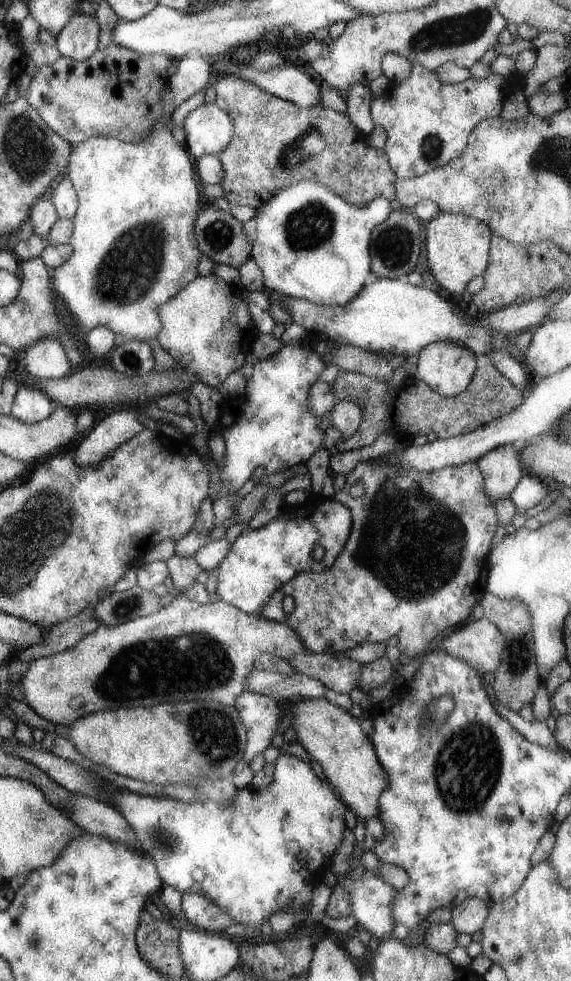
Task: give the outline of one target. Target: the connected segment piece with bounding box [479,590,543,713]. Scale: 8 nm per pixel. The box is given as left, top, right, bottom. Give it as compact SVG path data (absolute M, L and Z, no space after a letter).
M487 590L479 600L486 617L505 638L505 650L502 653L501 663L494 671L494 694L496 698L514 712L519 712L522 706L532 704L534 694L540 688L543 680L537 671L533 638L531 636L531 616L525 604L516 599L500 600Z

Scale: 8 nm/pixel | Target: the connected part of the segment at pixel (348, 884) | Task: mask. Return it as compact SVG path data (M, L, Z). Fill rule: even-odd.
M352 873L338 883L342 883L345 894L351 900L352 914L357 920L359 928L376 934L385 940L392 936L397 925L391 905L398 894L398 890L386 884L385 880L370 874L361 874L360 880L352 880Z

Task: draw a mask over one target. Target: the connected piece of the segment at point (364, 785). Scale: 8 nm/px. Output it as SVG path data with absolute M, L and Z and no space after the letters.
M325 698L307 699L294 706L285 704L285 712L292 712L291 726L296 730L300 746L320 764L329 784L355 816L362 820L378 817L379 798L388 788L389 780L379 763L371 738L360 727L360 719Z

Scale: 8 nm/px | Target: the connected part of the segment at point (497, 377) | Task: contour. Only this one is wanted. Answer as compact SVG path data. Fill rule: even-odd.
M492 363L478 367L468 388L456 396L442 396L416 376L403 380L395 390L387 388L387 384L388 381L382 382L362 373L338 371L333 382L337 402L354 401L360 403L363 408L363 419L358 430L339 442L339 452L369 445L383 433L395 438L399 435L409 435L413 438L425 436L429 439L460 436L508 414L509 410L518 408L526 395L526 392L514 386Z

